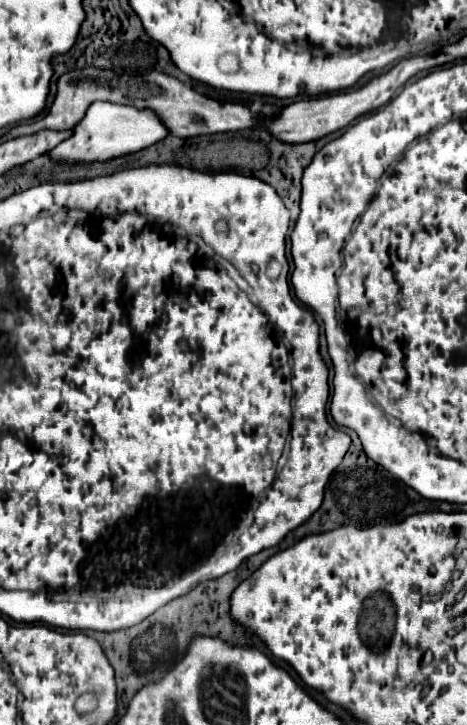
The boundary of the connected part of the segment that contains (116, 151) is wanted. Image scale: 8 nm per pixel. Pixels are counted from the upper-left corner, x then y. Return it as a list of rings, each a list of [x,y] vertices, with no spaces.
[[[94,102],[84,120],[76,124],[74,136],[60,142],[50,156],[54,160],[68,160],[68,162],[94,162],[94,160],[108,160],[116,156],[124,156],[130,152],[138,152],[142,148],[148,148],[168,136],[168,128],[154,110],[150,108],[134,108],[134,106],[122,106],[112,102]]]

